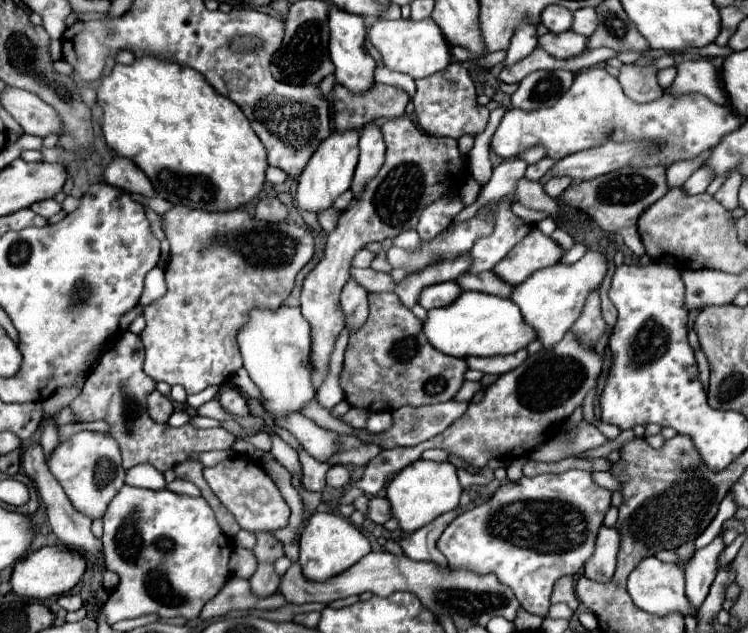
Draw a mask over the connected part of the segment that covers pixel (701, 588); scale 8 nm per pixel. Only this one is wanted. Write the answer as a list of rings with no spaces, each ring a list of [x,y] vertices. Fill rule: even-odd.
[[[717,537],[707,547],[699,549],[695,557],[685,567],[685,593],[693,609],[699,609],[705,601],[709,587],[717,573],[717,557],[725,549],[725,543],[721,537]]]

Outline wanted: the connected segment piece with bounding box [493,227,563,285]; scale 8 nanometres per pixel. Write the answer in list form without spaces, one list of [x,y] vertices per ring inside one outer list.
[[[537,227],[521,241],[501,263],[495,265],[495,275],[509,285],[517,285],[527,279],[533,271],[555,265],[561,259],[563,251],[553,243],[551,237],[545,237]]]

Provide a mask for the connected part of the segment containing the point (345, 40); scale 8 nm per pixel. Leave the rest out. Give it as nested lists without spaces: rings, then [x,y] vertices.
[[[341,9],[329,11],[329,29],[331,29],[331,39],[329,39],[329,55],[335,65],[335,77],[337,83],[347,87],[355,95],[363,95],[373,87],[373,73],[375,73],[375,61],[365,49],[365,37],[367,37],[367,27],[361,15],[355,13],[345,13]]]

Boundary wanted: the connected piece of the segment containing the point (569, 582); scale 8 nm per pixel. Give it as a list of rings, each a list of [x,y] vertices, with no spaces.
[[[561,577],[555,587],[553,587],[553,595],[551,595],[551,603],[567,603],[569,607],[573,607],[573,611],[577,611],[579,607],[579,599],[575,595],[575,577]]]

